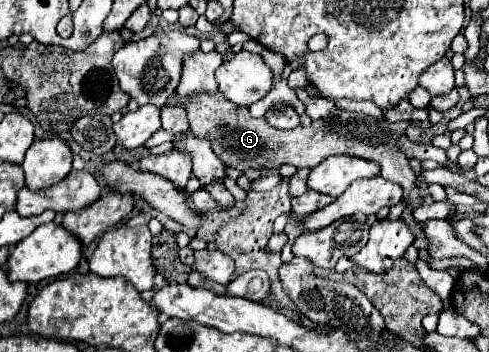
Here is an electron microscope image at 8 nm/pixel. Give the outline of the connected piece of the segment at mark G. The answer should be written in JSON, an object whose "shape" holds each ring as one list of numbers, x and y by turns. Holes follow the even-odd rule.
{"shape":[[220,91,214,95,200,93,192,97,178,97,176,93,170,97,168,105,172,107,184,107,190,121,190,131,200,137,208,139,212,143,214,153,228,165,238,171,248,169,278,169,284,163,294,165,296,169,302,167,316,167,330,155,352,155,376,161,382,167,382,177,396,181,404,189,404,199,412,211,422,205,422,189,418,187,418,177,408,165,406,153,398,147,398,139,406,135,406,121,390,123,390,121,378,121,370,115,348,111,348,109,334,109,328,117,314,119,308,127,298,125,294,129,276,129,266,123,264,117,256,119,250,115,248,107,238,107,230,103],[204,97,208,97,204,101]]}

